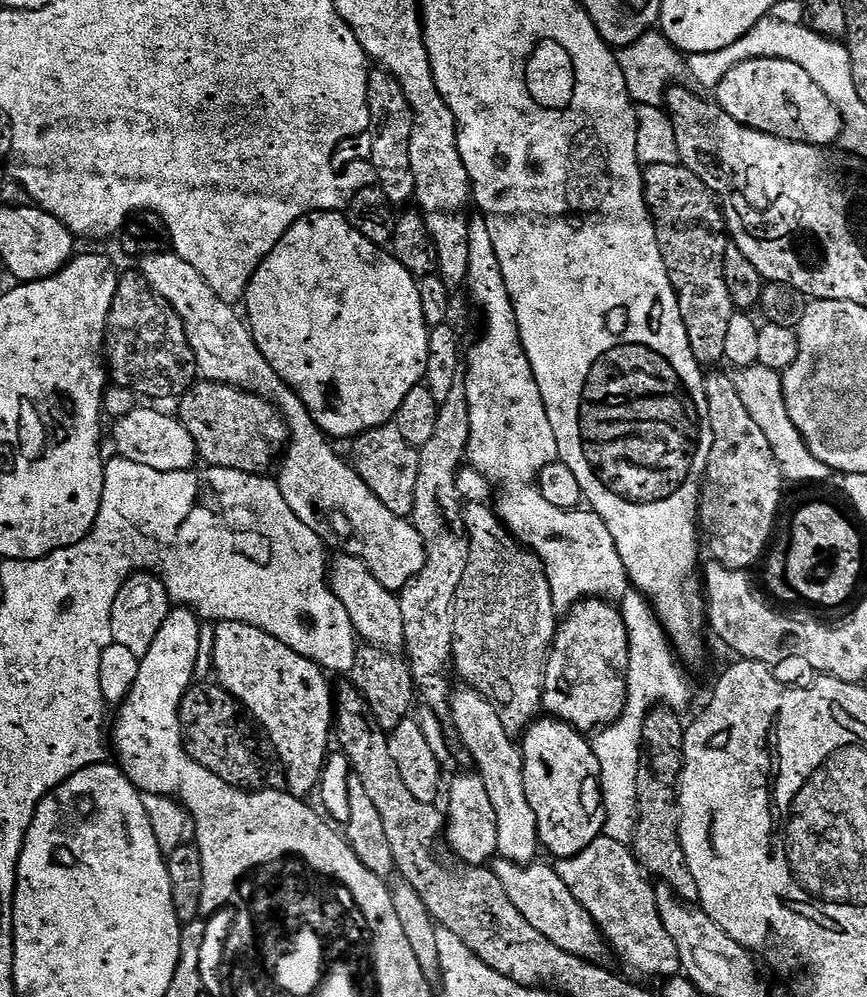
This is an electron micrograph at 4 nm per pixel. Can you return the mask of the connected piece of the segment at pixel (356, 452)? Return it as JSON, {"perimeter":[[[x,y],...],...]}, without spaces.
{"perimeter":[[[394,422],[383,424],[374,430],[366,430],[362,435],[355,437],[351,444],[350,463],[362,478],[362,482],[370,486],[378,502],[382,502],[382,506],[386,506],[390,514],[411,517],[414,510],[414,489],[418,482],[418,449],[410,446],[406,438],[402,438],[402,433],[398,431]]]}

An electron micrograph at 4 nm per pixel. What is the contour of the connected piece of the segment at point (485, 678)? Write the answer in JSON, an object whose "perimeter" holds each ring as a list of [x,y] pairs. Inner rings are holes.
{"perimeter":[[[469,503],[464,508],[468,528],[470,558],[466,574],[456,591],[452,614],[452,663],[454,672],[467,687],[481,692],[494,706],[502,726],[514,738],[528,731],[529,724],[541,715],[544,702],[544,675],[548,654],[558,623],[558,605],[550,594],[550,582],[540,559],[529,552],[507,528],[487,503]]]}

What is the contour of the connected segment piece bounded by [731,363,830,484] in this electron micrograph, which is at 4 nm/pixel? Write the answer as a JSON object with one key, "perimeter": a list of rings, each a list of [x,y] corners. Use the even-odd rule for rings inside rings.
{"perimeter":[[[754,363],[748,368],[737,368],[731,373],[734,386],[738,386],[738,395],[746,405],[746,411],[754,423],[766,434],[770,441],[770,450],[774,450],[774,458],[780,464],[780,475],[785,481],[797,480],[800,484],[816,484],[830,476],[830,470],[806,446],[802,434],[790,422],[790,414],[784,401],[784,382],[781,373],[770,370],[766,366]]]}

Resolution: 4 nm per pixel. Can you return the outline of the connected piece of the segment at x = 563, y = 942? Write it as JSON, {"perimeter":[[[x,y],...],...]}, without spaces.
{"perimeter":[[[500,858],[491,865],[491,870],[498,882],[502,882],[502,887],[506,889],[510,902],[514,902],[517,907],[518,914],[522,914],[522,918],[526,918],[526,922],[530,922],[530,926],[534,926],[538,934],[546,934],[546,938],[550,938],[550,942],[558,946],[558,950],[566,950],[589,962],[599,961],[604,948],[606,952],[606,941],[596,923],[580,905],[578,898],[574,898],[566,882],[558,878],[555,867],[551,863],[540,863],[515,864]]]}

